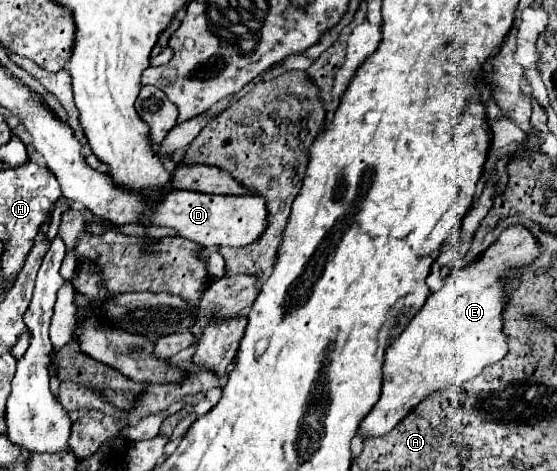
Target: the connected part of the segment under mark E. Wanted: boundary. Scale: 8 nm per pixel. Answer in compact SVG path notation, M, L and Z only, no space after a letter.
M523 225L509 227L479 261L453 271L445 285L427 297L427 301L453 303L451 307L423 307L407 329L391 341L385 353L381 397L359 429L363 439L387 435L431 391L447 385L463 385L479 375L483 367L505 357L507 341L501 317L501 305L505 301L503 279L511 277L513 269L529 265L539 253L539 241Z

